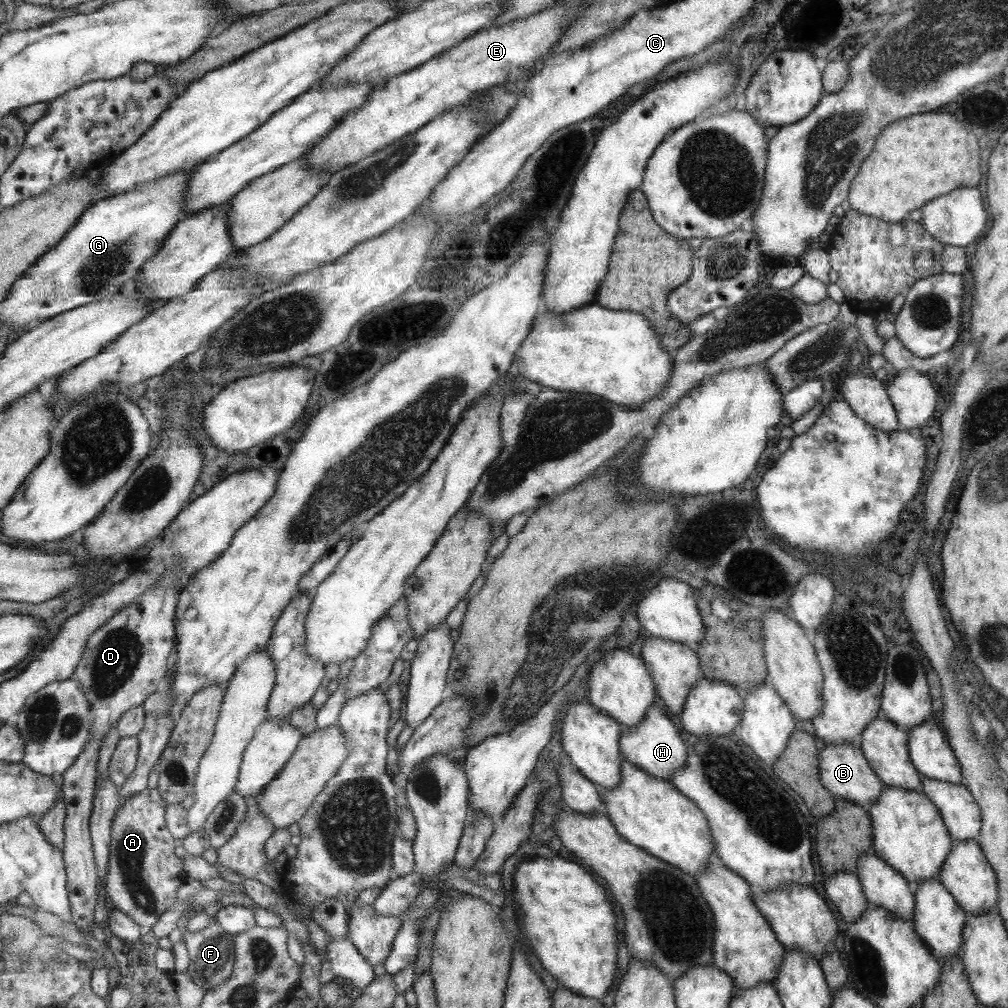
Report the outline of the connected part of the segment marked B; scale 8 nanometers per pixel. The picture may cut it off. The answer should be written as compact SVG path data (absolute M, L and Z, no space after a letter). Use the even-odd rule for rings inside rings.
M848 742L835 744L820 744L817 752L818 767L820 768L821 784L832 796L849 800L862 808L869 808L874 800L880 798L883 784L877 780L877 775L871 766L867 766L861 752Z

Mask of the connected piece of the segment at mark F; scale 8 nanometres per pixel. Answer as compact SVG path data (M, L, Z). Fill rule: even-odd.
M217 915L211 918L210 925L196 932L186 931L184 942L190 957L188 974L193 978L193 982L202 987L205 992L223 984L231 978L236 961L235 935L227 932L218 921Z

